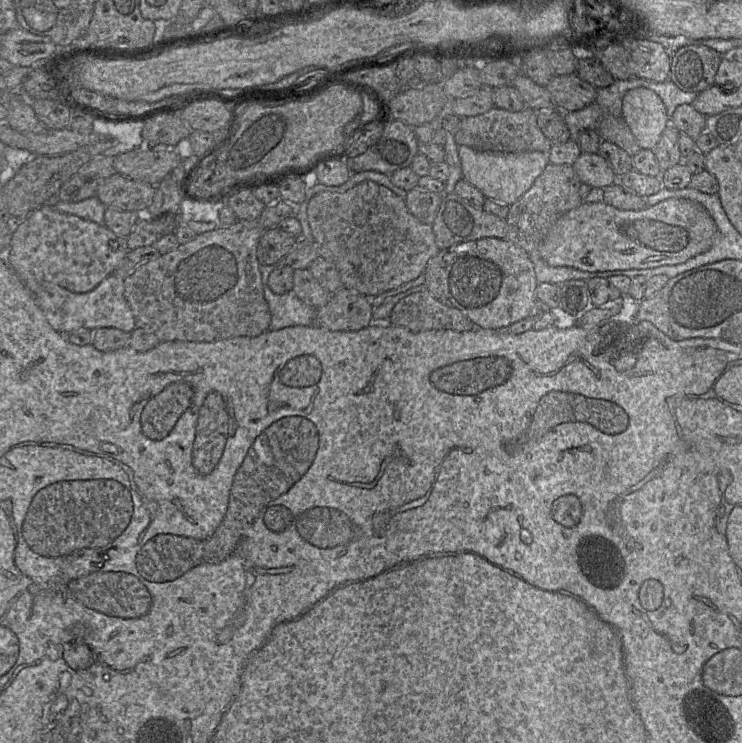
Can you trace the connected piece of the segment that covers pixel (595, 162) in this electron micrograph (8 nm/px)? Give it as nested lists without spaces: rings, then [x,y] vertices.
[[[582,153],[572,165],[581,184],[605,188],[618,181],[610,165],[598,153]]]

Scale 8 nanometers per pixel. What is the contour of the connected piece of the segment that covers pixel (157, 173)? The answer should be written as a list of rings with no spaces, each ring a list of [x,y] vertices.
[[[166,145],[139,147],[114,157],[114,168],[127,178],[158,185],[180,163],[176,149]]]

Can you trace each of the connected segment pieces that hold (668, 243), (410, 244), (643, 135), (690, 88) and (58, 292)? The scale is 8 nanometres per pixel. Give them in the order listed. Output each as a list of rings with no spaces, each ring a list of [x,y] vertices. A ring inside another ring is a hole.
[[[669,198],[640,211],[619,210],[605,202],[583,202],[556,221],[540,244],[538,252],[552,267],[569,267],[585,272],[649,269],[681,264],[706,252],[713,245],[716,232],[716,224],[706,209],[697,202],[682,198]]]
[[[372,181],[360,183],[344,193],[320,192],[314,195],[307,206],[307,217],[311,229],[312,241],[316,245],[318,255],[335,265],[340,274],[343,284],[342,288],[356,291],[369,298],[373,298],[378,294],[414,280],[424,272],[428,261],[440,251],[435,241],[432,225],[422,223],[413,216],[406,207],[405,200],[400,196]]]
[[[644,87],[631,89],[625,94],[622,117],[641,149],[654,149],[670,124],[661,98]]]
[[[689,45],[673,54],[670,78],[685,92],[700,93],[715,84],[722,55],[703,45]]]
[[[112,273],[86,293],[75,293],[59,285],[46,283],[33,295],[51,327],[63,335],[81,328],[96,330],[103,327],[131,333],[136,328],[136,319],[124,296],[123,280]]]

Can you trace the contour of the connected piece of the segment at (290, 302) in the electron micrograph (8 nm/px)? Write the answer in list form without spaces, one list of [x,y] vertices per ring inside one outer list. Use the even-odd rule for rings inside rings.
[[[260,265],[264,298],[271,314],[269,330],[277,331],[292,326],[315,325],[317,309],[306,305],[292,290],[278,295],[268,287],[268,277],[274,269],[275,265]]]

